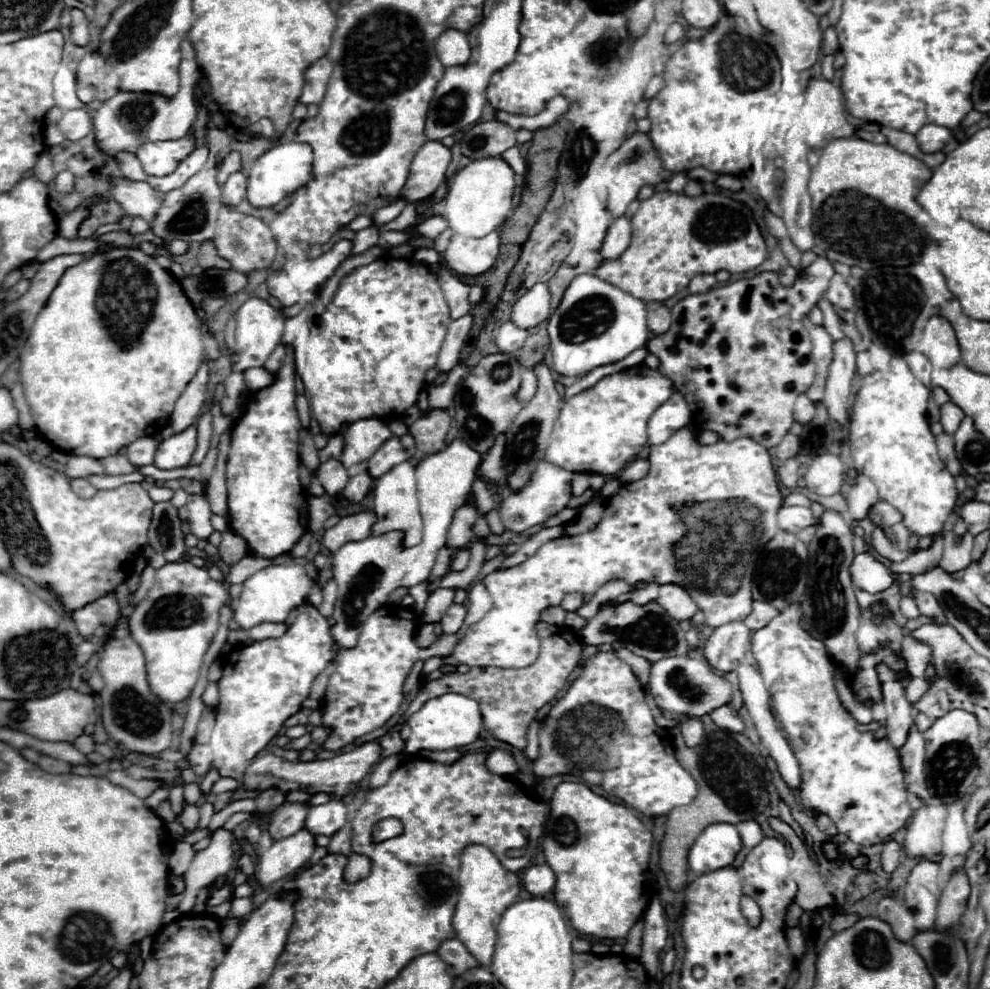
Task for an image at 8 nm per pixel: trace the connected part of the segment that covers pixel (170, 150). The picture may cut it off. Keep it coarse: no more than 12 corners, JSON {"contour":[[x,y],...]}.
{"contour":[[193,133],[145,143],[135,153],[147,175],[169,175],[195,149]]}

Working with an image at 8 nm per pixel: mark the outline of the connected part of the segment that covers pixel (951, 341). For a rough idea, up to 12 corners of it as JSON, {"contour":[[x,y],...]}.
{"contour":[[941,315],[927,321],[919,351],[933,367],[961,363],[951,323]]}

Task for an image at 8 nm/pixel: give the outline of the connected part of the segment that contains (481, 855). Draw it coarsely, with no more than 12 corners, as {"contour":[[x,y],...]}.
{"contour":[[485,845],[461,857],[457,939],[489,967],[519,877]]}

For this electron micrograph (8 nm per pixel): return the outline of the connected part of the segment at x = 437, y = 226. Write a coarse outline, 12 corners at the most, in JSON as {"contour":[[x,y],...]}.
{"contour":[[429,217],[405,229],[435,239],[447,229],[443,217]]}

